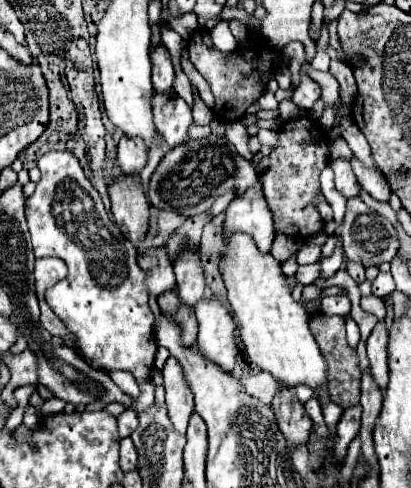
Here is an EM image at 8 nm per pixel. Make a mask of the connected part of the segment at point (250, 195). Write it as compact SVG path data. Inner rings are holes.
M257 184L255 188L249 188L243 196L237 196L229 204L227 216L225 216L225 228L227 232L251 234L261 252L271 250L275 228L273 228L271 210L263 200L261 184Z

